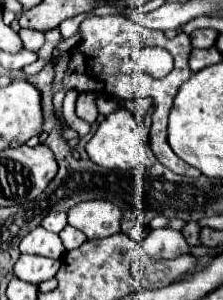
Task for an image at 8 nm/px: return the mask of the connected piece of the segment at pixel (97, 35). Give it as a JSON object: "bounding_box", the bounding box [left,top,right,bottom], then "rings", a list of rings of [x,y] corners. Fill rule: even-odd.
{"bounding_box":[63,16,201,178],"rings":[[[91,16],[81,22],[79,32],[83,34],[83,40],[73,48],[69,60],[67,74],[63,78],[63,88],[73,88],[79,92],[107,92],[111,96],[117,96],[120,101],[151,98],[153,106],[159,108],[159,120],[151,122],[149,130],[149,144],[155,154],[155,158],[167,166],[171,172],[177,172],[181,176],[193,176],[197,178],[201,172],[197,168],[191,168],[185,164],[175,152],[169,148],[167,140],[168,116],[173,106],[173,98],[179,90],[179,86],[189,80],[191,70],[189,70],[189,54],[193,50],[191,40],[187,34],[177,34],[175,38],[165,38],[163,32],[139,26],[137,22],[125,18],[125,16]],[[145,46],[161,46],[167,48],[167,52],[175,60],[175,70],[171,70],[165,78],[153,78],[147,72],[141,70],[139,64],[139,52]]]}

